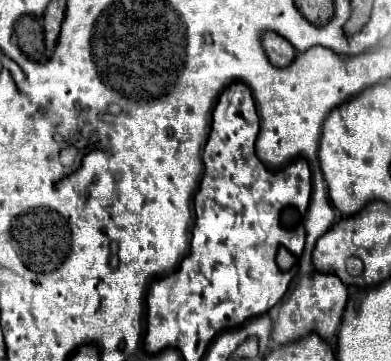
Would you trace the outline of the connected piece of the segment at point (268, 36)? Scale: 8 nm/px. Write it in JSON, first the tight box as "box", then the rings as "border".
{"box":[262,32,296,66],"border":[[[264,32],[262,46],[264,46],[264,50],[274,66],[288,66],[296,58],[296,48],[278,34]]]}

